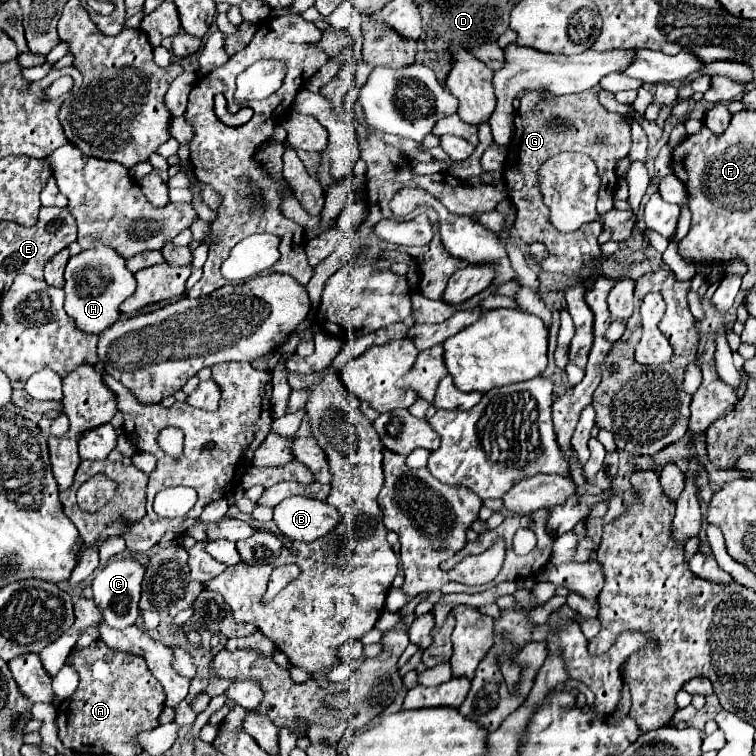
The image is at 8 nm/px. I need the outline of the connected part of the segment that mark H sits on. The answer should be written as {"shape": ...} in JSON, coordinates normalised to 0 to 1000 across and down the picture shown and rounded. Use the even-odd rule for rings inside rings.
{"shape":[[[130,325],[122,331],[111,331],[103,339],[95,339],[87,352],[87,399],[85,410],[98,423],[101,434],[106,434],[114,442],[132,442],[143,431],[148,431],[159,421],[156,405],[177,389],[180,370],[177,362],[167,354],[167,344],[156,339],[153,331],[146,325]],[[111,360],[127,360],[135,370],[130,378],[124,378],[122,370],[111,370]]]}

